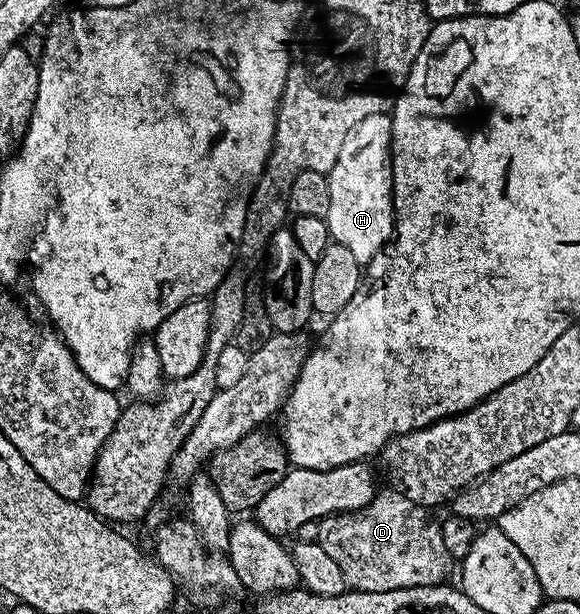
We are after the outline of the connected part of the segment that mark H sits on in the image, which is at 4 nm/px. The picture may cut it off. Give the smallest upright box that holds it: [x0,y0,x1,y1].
[326,113,394,266]

